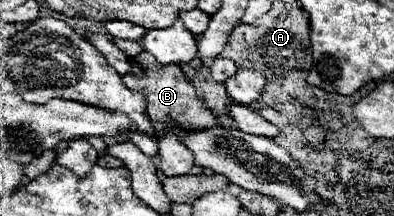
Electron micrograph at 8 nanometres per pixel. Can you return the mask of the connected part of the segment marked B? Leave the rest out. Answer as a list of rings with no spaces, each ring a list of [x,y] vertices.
[[[141,51],[137,57],[131,59],[133,69],[123,75],[123,83],[133,89],[141,91],[147,97],[147,115],[153,123],[177,123],[183,129],[209,129],[219,125],[219,119],[213,117],[211,109],[205,105],[203,99],[197,97],[195,87],[185,77],[185,73],[179,69],[179,65],[159,65],[149,53]]]

